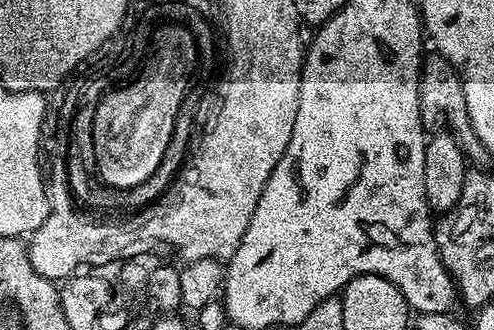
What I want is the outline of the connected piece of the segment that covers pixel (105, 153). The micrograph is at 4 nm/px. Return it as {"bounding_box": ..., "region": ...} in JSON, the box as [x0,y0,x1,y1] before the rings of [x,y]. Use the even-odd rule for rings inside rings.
{"bounding_box":[92,46,182,190],"region":[[[155,46],[149,67],[139,75],[142,84],[130,85],[127,89],[122,88],[116,92],[104,91],[94,109],[92,122],[97,126],[97,134],[92,138],[95,171],[98,179],[108,189],[126,190],[145,183],[161,165],[173,135],[173,126],[182,98],[181,94],[175,92],[175,84],[169,82],[169,68],[159,68],[157,60],[163,56],[157,54],[159,52]]]}

